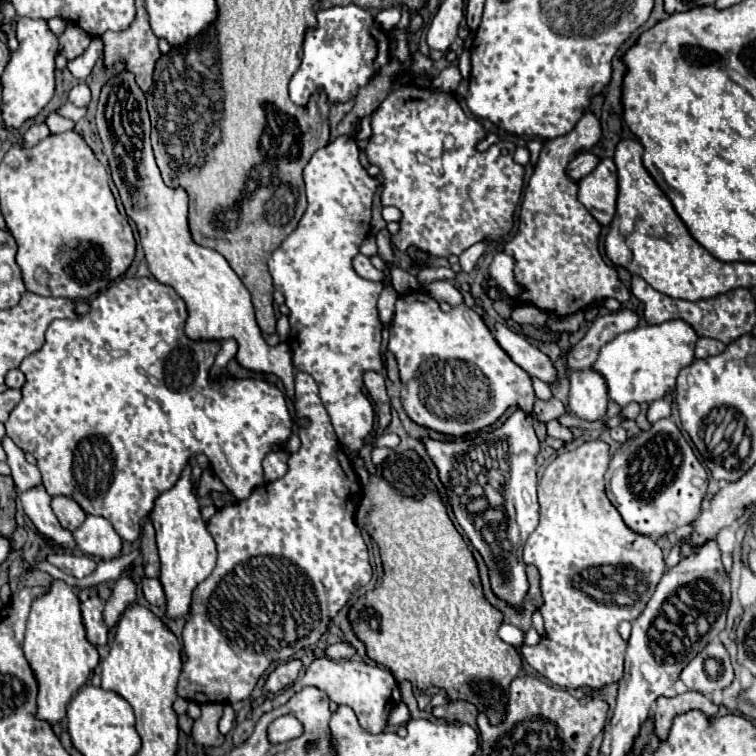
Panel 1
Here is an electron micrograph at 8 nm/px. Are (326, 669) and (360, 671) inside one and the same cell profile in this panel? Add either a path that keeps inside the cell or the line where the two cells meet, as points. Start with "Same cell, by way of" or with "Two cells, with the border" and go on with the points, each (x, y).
Same cell, by way of (346, 672), (355, 666)

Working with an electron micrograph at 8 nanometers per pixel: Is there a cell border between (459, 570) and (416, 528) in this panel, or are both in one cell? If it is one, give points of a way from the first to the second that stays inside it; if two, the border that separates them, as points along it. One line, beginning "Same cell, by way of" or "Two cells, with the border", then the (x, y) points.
Same cell, by way of (420, 542)

